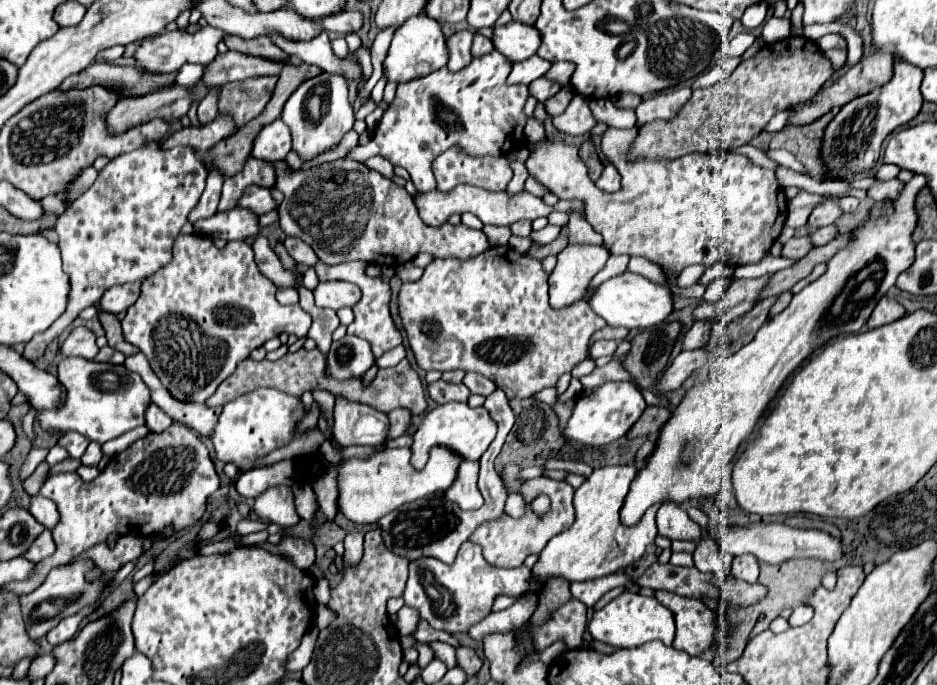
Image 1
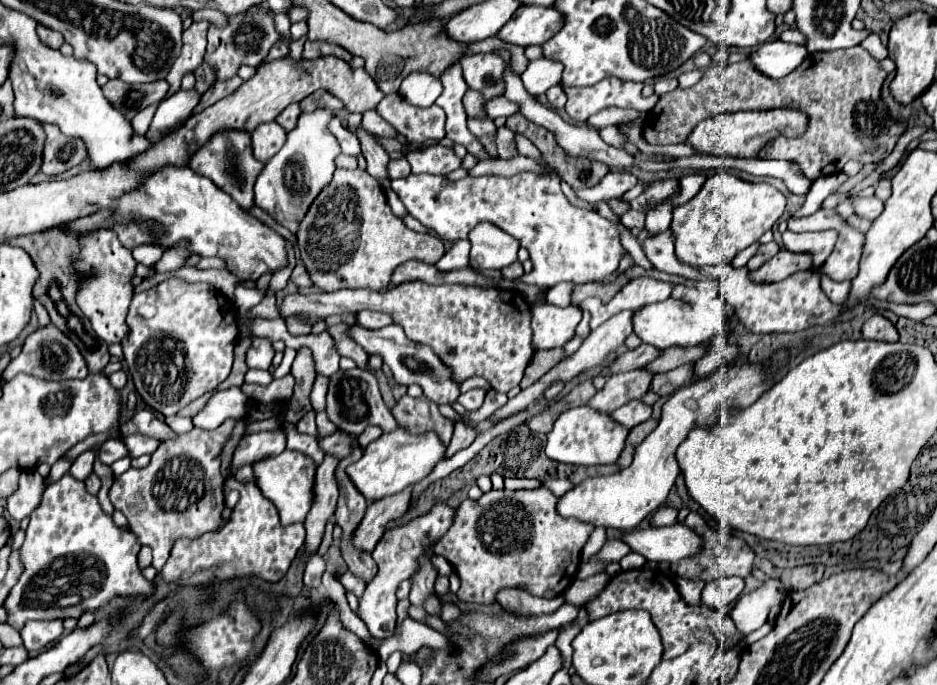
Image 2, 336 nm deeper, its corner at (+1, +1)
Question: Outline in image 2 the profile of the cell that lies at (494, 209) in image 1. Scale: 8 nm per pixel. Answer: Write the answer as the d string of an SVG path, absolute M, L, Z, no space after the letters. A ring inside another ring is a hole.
M353 128L353 132L361 140L361 152L367 160L367 172L377 180L387 180L389 154L363 128Z

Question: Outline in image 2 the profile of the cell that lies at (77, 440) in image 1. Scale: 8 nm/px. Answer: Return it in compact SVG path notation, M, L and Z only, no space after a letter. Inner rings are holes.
M105 440L103 444L99 444L99 448L97 448L97 456L99 456L99 460L103 462L103 464L107 464L107 466L111 466L115 460L119 460L119 458L123 458L123 456L127 456L129 452L127 452L127 448L125 448L125 444L121 442L121 440Z

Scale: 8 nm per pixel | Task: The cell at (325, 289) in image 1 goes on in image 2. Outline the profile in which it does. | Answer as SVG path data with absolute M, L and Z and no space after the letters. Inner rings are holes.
M361 310L357 314L357 322L363 326L363 328L371 328L371 330L377 330L377 328L383 328L383 326L389 326L391 324L391 318L383 312L373 312L373 310Z

